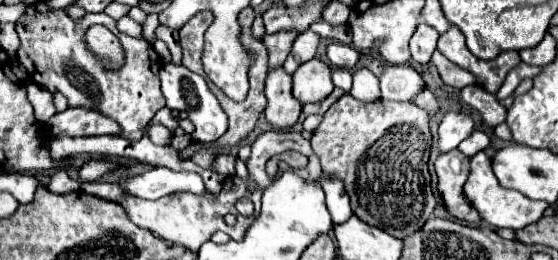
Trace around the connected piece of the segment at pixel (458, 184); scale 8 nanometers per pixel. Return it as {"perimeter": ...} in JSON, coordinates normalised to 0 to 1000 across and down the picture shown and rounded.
{"perimeter":[[[810,573],[803,588],[792,588],[781,612],[781,673],[785,673],[785,735],[792,750],[792,773],[803,804],[803,819],[814,842],[835,850],[835,858],[860,858],[857,812],[835,773],[828,742],[828,712],[839,688],[842,612],[832,604],[821,573]]]}

